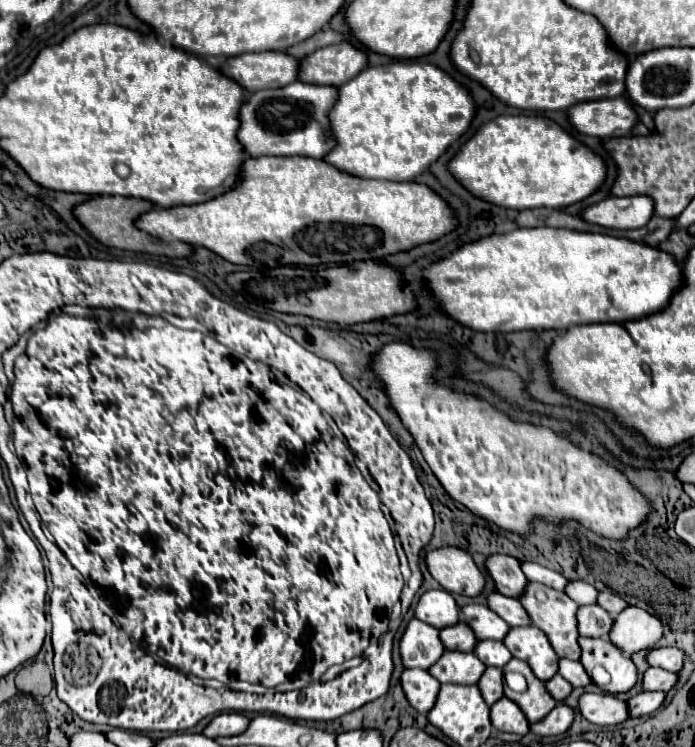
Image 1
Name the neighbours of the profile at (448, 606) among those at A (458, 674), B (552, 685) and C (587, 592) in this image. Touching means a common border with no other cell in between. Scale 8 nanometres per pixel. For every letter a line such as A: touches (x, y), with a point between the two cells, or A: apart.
A: apart
B: apart
C: apart

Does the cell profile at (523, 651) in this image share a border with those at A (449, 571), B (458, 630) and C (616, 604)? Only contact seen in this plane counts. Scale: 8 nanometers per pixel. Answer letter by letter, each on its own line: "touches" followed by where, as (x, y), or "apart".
A: apart
B: apart
C: apart

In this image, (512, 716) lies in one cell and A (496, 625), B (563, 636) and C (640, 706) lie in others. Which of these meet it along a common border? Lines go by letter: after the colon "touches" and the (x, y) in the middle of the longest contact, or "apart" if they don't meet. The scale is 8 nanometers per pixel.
A: apart
B: apart
C: apart

